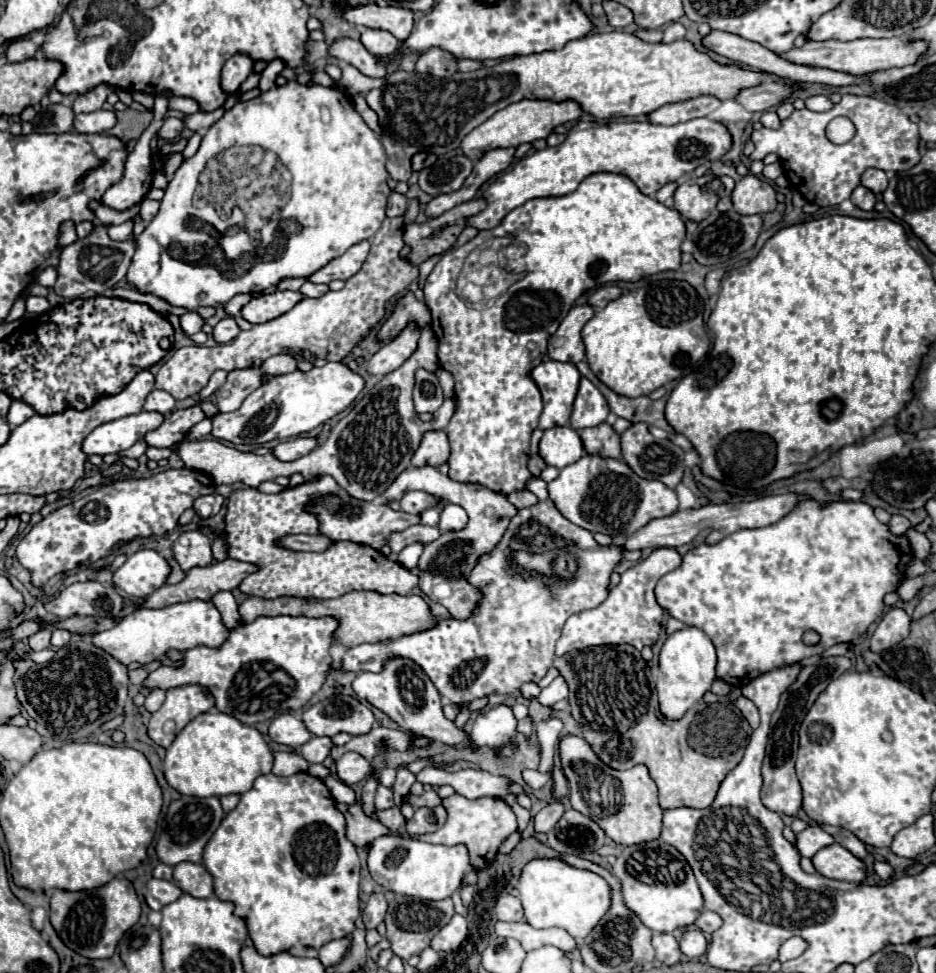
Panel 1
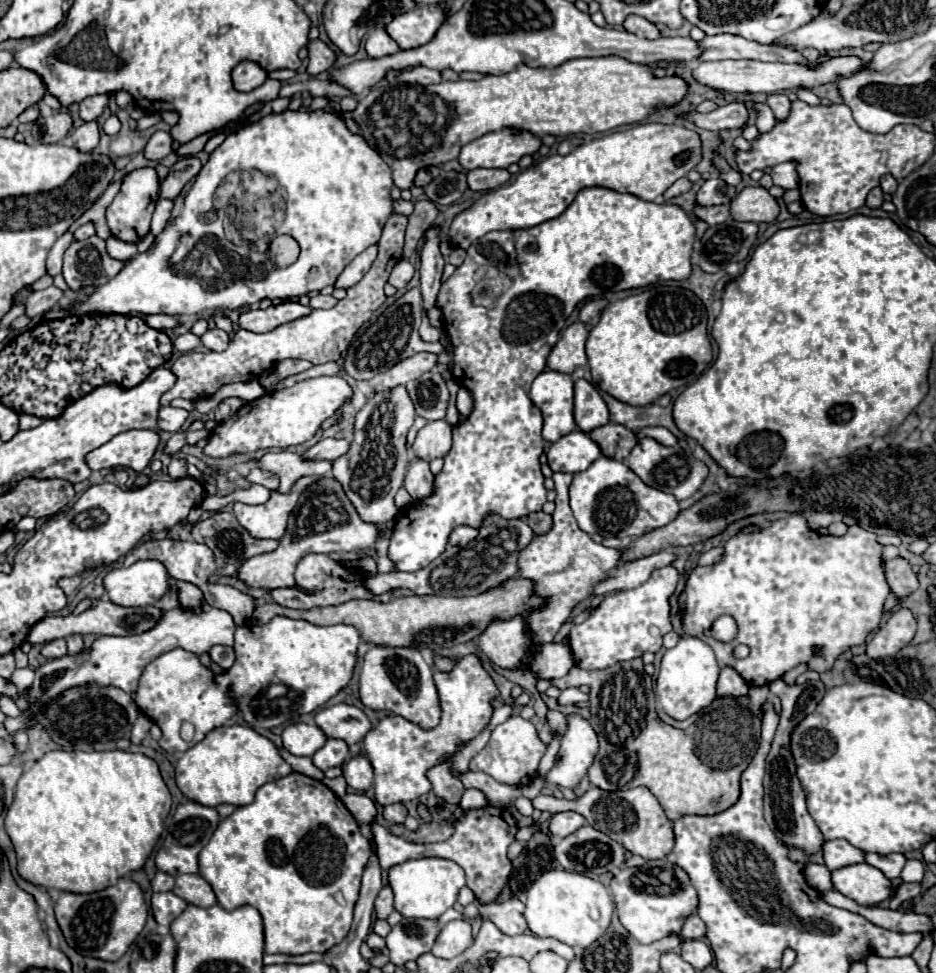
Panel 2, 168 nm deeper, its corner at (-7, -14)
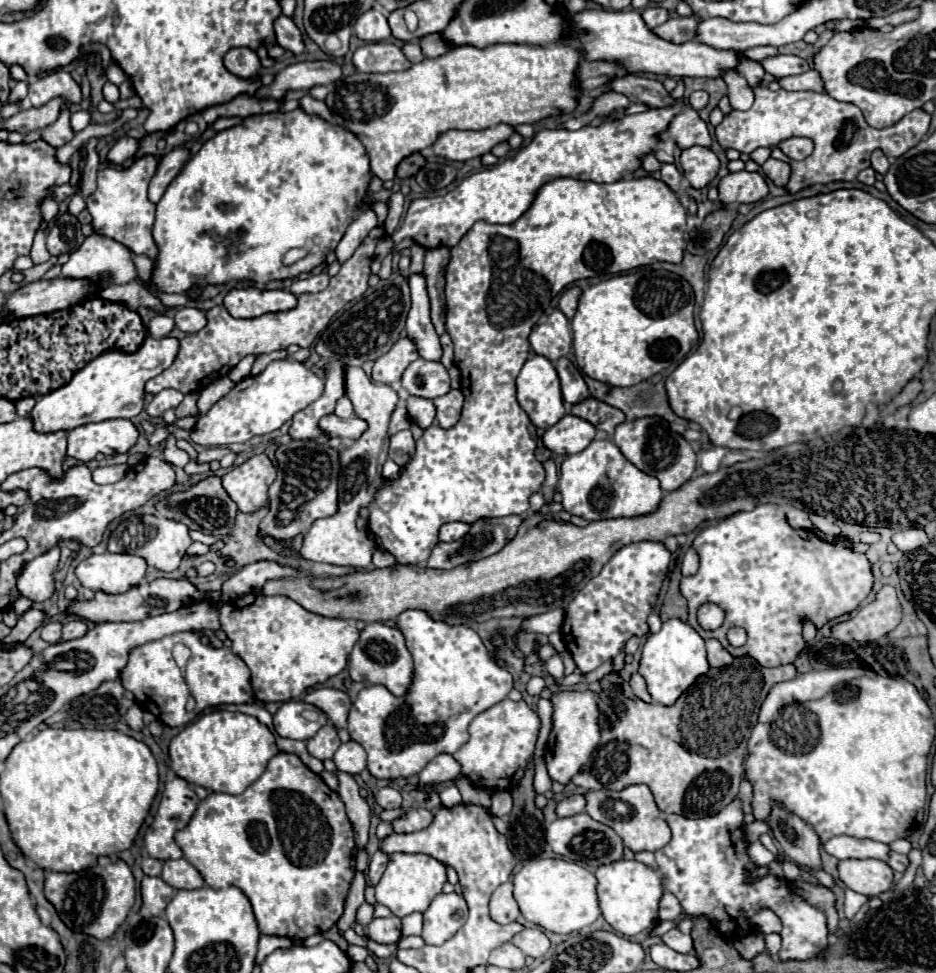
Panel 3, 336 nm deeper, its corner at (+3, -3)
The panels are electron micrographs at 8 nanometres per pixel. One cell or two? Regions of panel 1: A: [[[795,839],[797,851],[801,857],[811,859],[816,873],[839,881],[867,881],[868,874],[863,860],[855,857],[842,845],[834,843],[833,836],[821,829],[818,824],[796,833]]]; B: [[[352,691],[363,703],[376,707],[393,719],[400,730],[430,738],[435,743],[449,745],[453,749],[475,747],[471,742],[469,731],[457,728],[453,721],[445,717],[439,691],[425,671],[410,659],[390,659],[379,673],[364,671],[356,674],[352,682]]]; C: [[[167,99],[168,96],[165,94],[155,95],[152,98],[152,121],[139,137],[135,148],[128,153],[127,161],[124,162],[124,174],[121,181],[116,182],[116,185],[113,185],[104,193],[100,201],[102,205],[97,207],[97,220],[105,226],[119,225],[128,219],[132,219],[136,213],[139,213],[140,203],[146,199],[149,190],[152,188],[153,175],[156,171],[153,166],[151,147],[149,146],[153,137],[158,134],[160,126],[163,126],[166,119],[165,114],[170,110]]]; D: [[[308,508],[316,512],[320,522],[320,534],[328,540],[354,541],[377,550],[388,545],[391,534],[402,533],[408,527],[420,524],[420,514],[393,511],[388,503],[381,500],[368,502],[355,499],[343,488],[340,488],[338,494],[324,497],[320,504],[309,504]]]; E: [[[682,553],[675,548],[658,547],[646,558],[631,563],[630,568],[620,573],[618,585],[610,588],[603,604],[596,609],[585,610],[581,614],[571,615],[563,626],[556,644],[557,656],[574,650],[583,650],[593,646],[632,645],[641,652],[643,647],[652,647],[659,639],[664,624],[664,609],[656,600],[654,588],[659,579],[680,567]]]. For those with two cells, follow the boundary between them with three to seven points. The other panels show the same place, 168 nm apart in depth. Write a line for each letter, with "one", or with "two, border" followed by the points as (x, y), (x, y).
A: two, border (833, 843), (823, 846), (810, 858)
B: one
C: two, border (102, 204), (104, 203), (115, 210), (125, 210), (136, 203), (139, 204)
D: one
E: one

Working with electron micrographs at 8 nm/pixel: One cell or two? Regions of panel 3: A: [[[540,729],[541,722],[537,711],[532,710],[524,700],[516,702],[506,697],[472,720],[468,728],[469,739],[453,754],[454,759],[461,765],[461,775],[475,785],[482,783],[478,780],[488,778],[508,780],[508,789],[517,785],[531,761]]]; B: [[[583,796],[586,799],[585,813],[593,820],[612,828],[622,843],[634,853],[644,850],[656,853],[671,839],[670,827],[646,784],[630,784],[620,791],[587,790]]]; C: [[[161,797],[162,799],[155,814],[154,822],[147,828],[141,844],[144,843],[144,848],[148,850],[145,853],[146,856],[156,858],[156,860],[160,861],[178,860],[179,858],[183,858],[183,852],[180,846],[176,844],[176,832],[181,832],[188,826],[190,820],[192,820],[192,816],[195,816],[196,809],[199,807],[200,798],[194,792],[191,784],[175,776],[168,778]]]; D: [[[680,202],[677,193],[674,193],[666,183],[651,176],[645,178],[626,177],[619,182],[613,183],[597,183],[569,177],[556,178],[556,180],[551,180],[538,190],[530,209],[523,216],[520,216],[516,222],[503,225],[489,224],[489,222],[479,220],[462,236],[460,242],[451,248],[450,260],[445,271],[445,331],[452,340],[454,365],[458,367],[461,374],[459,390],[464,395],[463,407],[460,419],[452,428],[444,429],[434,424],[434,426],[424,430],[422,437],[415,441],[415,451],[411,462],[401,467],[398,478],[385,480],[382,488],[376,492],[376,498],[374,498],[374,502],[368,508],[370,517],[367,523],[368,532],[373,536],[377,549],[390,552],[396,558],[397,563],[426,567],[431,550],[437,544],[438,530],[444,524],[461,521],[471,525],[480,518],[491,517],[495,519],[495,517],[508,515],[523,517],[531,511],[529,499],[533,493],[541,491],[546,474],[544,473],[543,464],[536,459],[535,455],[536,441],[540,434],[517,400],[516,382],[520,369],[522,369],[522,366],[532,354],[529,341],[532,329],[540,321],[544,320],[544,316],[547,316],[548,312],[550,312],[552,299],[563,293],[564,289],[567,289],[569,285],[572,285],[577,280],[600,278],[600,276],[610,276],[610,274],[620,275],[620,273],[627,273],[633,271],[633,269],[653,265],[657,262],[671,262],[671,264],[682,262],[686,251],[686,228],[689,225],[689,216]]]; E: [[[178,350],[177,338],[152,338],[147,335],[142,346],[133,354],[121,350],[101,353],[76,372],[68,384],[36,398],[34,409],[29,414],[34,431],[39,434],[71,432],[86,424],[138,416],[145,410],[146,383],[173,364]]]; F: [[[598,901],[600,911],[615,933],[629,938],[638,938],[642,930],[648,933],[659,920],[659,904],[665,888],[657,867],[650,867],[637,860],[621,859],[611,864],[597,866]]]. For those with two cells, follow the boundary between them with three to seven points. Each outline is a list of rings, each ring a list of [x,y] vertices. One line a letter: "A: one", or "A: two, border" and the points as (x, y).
A: one
B: one
C: one
D: one
E: one
F: one

